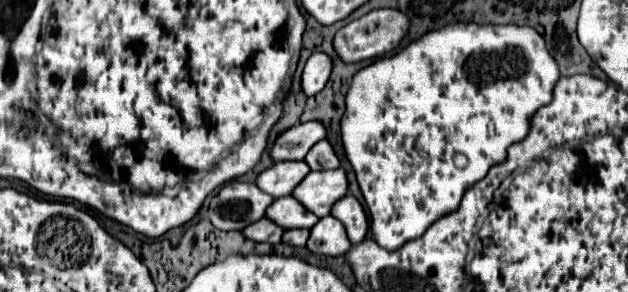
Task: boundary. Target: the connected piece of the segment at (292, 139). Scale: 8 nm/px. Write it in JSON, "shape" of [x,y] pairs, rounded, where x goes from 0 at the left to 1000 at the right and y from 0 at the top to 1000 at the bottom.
{"shape":[[[494,411],[475,432],[465,432],[449,466],[443,466],[430,534],[433,548],[484,548],[490,514],[519,473],[519,432],[506,411]]]}

